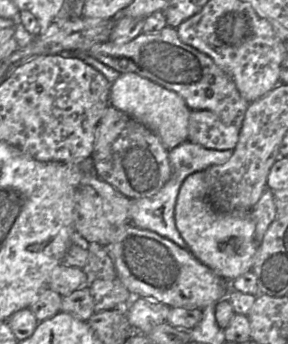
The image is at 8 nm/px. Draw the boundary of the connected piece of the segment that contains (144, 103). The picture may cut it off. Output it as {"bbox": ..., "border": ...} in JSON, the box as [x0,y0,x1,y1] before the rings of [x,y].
{"bbox":[110,73,191,150],"border":[[[122,73],[111,84],[110,105],[147,126],[158,136],[167,150],[188,140],[191,109],[183,98],[137,73]]]}

